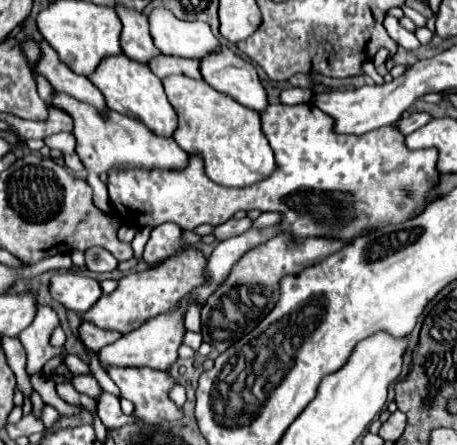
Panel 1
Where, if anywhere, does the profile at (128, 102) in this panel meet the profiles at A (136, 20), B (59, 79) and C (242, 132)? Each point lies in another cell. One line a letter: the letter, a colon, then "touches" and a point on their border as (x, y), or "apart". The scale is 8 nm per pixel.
A: touches (135, 59)
B: touches (100, 91)
C: touches (172, 106)

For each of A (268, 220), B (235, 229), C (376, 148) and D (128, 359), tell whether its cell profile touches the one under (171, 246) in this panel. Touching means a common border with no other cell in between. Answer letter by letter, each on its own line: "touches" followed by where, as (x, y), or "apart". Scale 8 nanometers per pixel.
A: apart
B: apart
C: touches (169, 221)
D: apart

